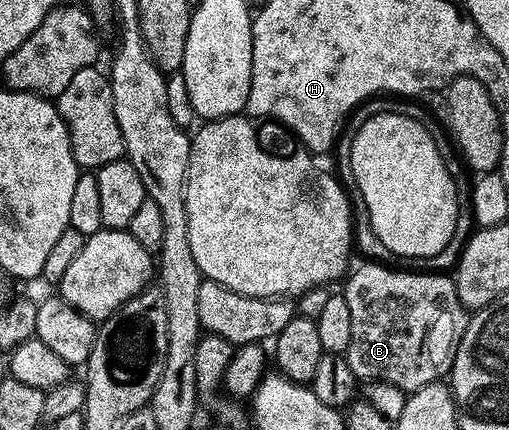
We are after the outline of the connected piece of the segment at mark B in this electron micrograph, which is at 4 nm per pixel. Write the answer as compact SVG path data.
M363 261L353 271L346 276L345 294L353 331L345 358L356 380L388 383L406 393L440 382L450 372L469 318L468 308L457 297L454 278L447 273L404 271L378 261Z

